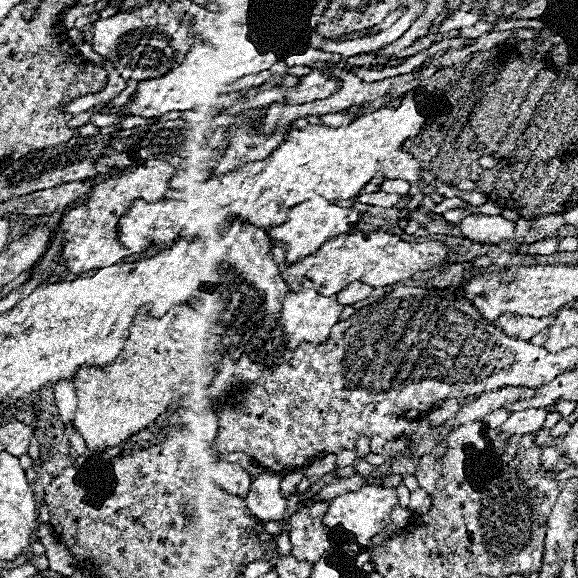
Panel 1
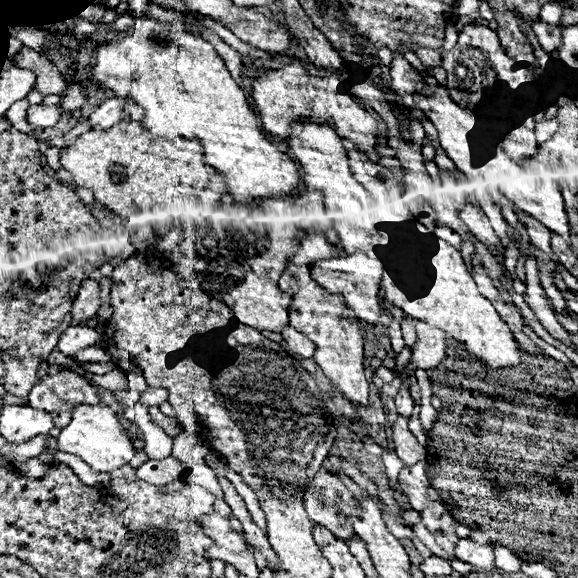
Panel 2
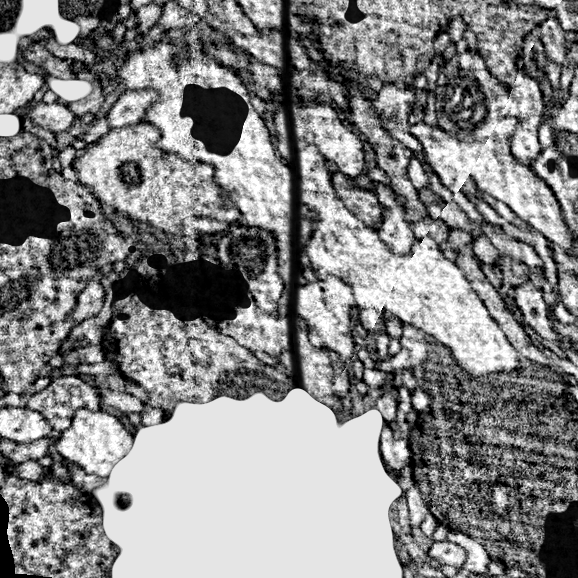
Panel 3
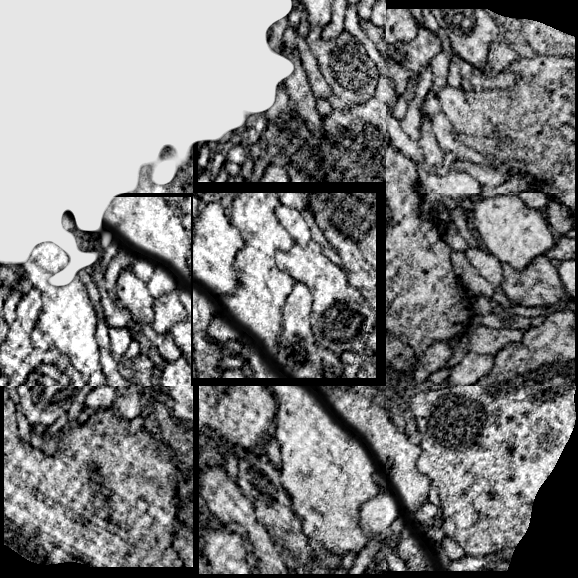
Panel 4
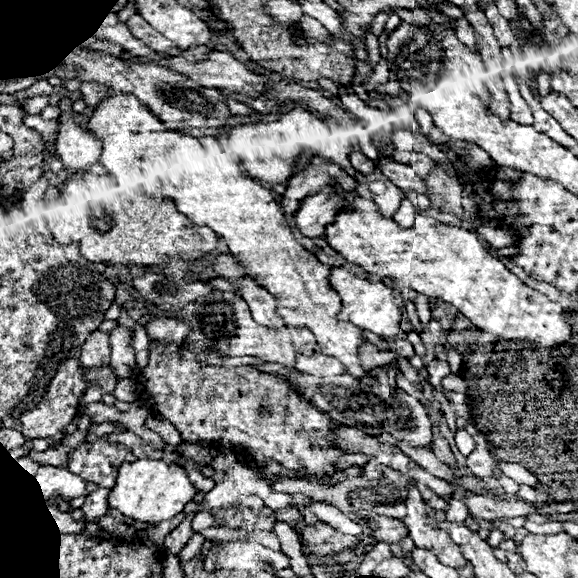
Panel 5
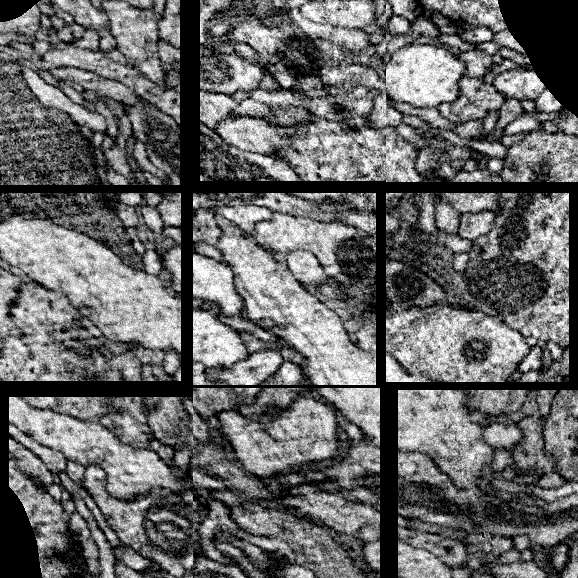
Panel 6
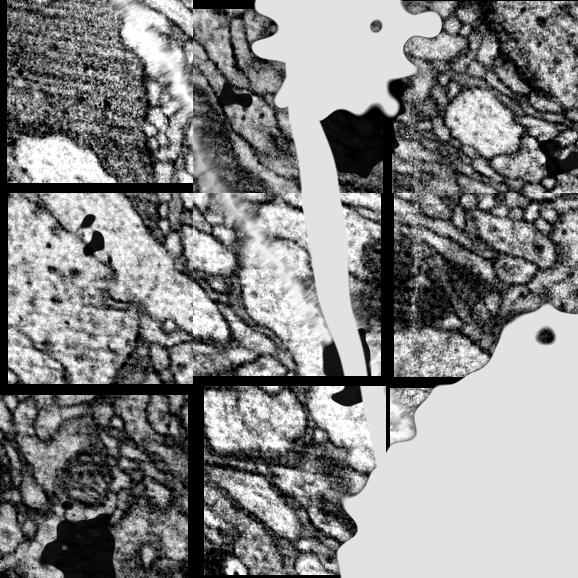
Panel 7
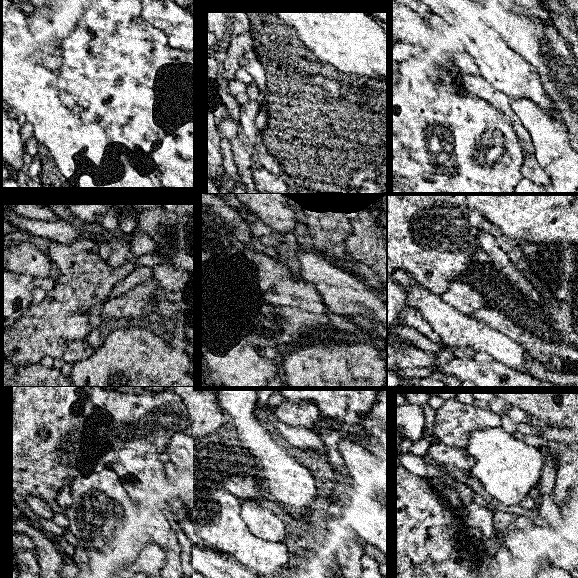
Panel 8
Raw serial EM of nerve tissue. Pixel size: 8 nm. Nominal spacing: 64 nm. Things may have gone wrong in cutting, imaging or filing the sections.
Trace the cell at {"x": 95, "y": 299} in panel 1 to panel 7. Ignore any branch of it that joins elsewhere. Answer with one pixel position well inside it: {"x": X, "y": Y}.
{"x": 355, "y": 415}

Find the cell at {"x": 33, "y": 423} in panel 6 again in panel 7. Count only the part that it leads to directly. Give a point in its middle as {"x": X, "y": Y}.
{"x": 33, "y": 366}

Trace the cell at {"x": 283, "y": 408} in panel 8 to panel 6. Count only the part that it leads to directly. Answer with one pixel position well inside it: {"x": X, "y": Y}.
{"x": 280, "y": 393}

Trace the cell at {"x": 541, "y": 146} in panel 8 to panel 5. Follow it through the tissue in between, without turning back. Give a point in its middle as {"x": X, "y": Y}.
{"x": 422, "y": 522}

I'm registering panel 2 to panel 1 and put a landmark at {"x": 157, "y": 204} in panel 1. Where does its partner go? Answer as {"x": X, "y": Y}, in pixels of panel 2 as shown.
{"x": 335, "y": 133}

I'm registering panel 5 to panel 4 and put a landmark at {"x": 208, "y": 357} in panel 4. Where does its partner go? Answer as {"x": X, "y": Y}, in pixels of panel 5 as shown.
{"x": 309, "y": 168}

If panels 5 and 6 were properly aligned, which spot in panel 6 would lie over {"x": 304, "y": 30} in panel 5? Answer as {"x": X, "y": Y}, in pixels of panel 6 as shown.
{"x": 271, "y": 561}

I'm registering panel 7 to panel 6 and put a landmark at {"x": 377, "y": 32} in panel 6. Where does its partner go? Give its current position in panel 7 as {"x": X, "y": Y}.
{"x": 447, "y": 72}

